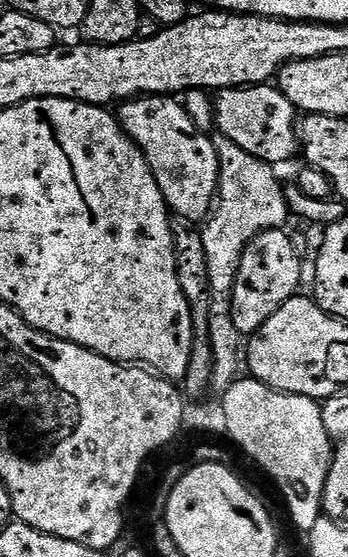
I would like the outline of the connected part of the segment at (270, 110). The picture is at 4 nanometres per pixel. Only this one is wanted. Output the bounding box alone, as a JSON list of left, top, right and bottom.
[216,86,302,165]

